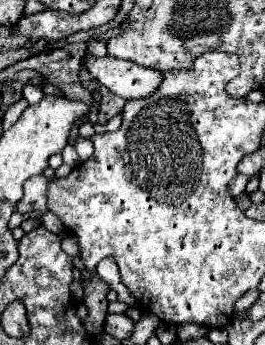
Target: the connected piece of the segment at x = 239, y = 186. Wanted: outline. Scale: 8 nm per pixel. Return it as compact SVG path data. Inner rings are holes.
M237 174L231 182L229 182L229 194L235 198L235 196L239 196L239 194L243 194L245 192L245 186L247 186L247 176L243 176L243 174Z

